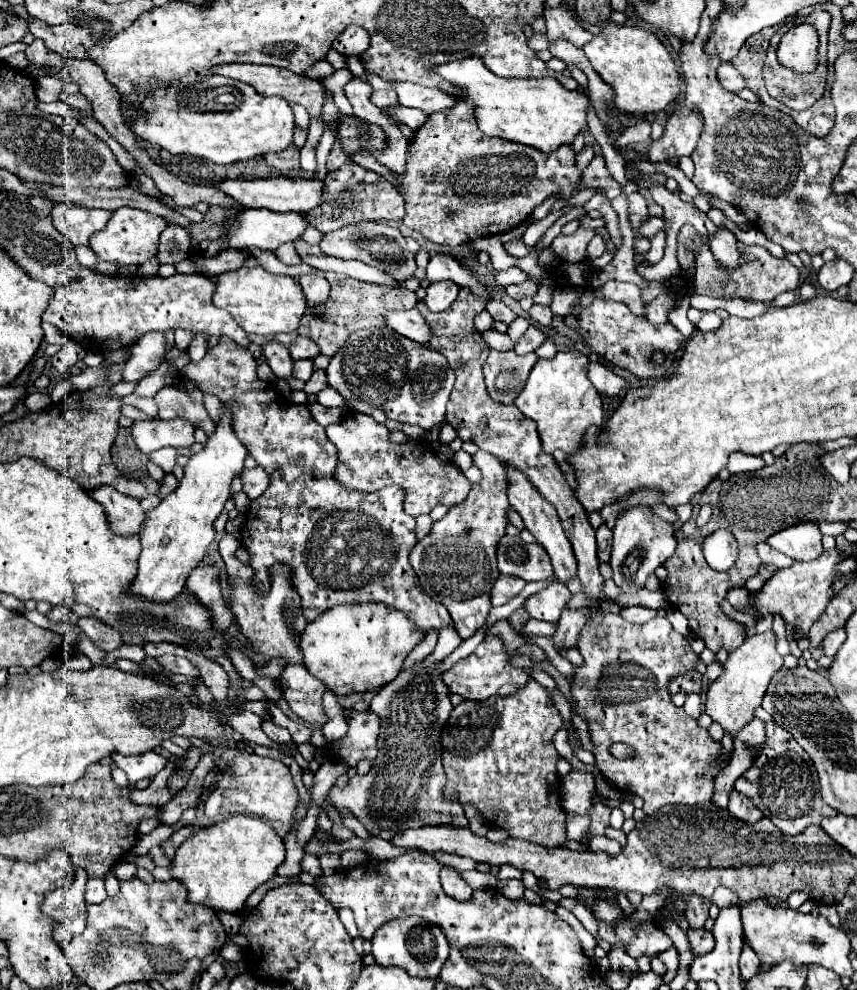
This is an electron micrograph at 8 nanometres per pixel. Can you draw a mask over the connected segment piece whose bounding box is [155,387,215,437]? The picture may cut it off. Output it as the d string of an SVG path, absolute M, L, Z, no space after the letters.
M163 387L157 395L155 395L155 403L159 407L159 417L161 419L175 419L175 417L183 417L187 421L191 421L195 427L203 429L207 433L207 437L213 433L215 423L211 421L209 413L205 411L203 403L195 403L191 401L181 389L177 387Z

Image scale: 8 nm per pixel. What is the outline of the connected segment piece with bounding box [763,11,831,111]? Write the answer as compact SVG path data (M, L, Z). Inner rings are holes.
M813 11L813 13L805 15L805 17L795 17L795 19L791 19L791 23L783 23L783 25L777 29L777 33L771 37L771 41L769 41L769 51L767 51L767 59L765 59L765 67L763 67L765 85L767 85L769 95L771 95L773 99L777 99L779 103L787 105L789 109L799 109L799 111L801 111L801 109L811 107L811 105L823 95L823 91L826 89L829 23L831 23L831 15L829 15L827 11ZM799 23L809 23L809 25L813 25L813 27L819 31L819 65L817 65L817 69L815 69L813 73L809 73L809 75L797 75L797 73L793 73L791 69L785 69L785 67L777 61L777 45L779 45L781 37L785 35L787 29L791 29L791 27L795 27L795 25L799 25Z

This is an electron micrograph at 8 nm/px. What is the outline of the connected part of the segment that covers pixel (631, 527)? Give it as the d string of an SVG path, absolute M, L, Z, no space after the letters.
M637 505L627 509L627 513L621 519L617 519L613 527L613 545L611 545L609 565L613 569L615 585L621 587L623 591L641 589L647 577L675 553L677 541L673 535L675 531L671 523L659 519L655 513L649 511L649 507Z

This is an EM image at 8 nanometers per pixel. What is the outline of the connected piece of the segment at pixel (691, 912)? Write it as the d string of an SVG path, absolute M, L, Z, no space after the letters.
M689 897L687 903L689 903L689 905L687 905L685 917L687 917L691 929L703 929L705 921L707 921L707 917L709 917L709 915L707 915L707 909L709 909L711 901L707 901L707 899L703 899L703 897Z

